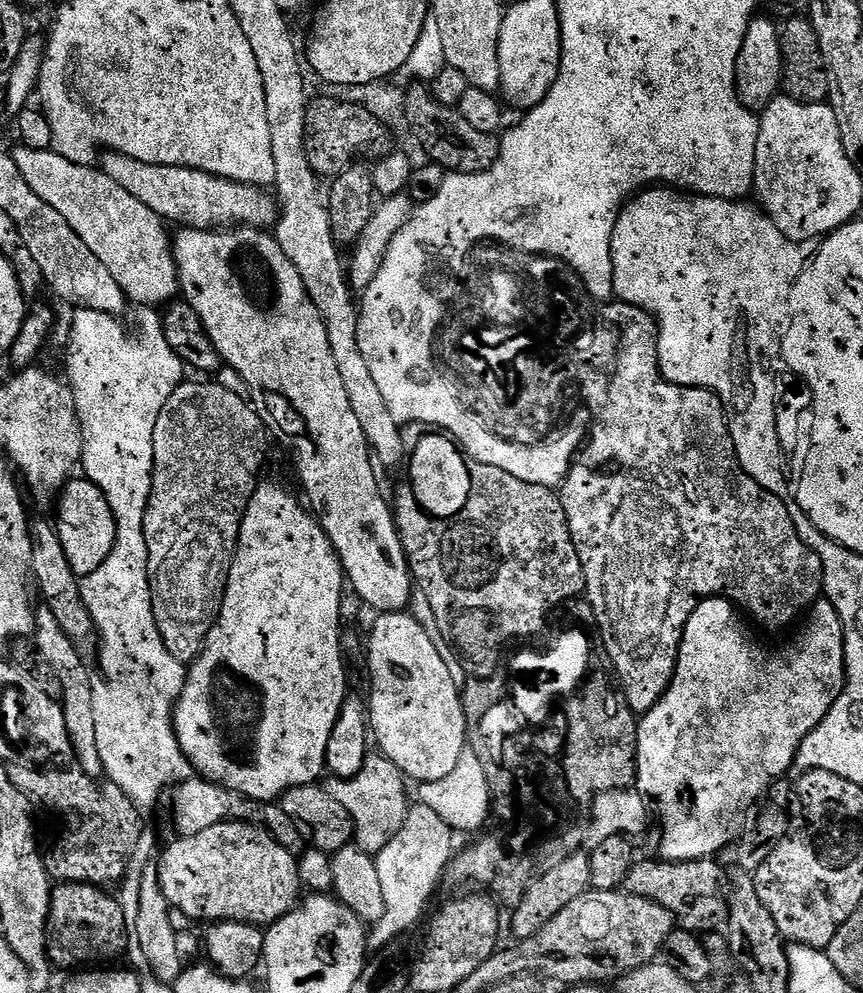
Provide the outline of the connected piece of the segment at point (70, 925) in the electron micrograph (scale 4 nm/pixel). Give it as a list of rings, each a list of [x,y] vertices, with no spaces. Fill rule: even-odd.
[[[59,883],[52,891],[48,915],[48,956],[55,967],[80,968],[92,958],[112,958],[122,953],[129,940],[130,922],[119,902],[99,885]]]

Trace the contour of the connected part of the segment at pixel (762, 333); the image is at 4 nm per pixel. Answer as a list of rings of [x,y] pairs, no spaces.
[[[652,186],[633,195],[620,209],[612,235],[614,296],[651,312],[660,326],[656,354],[660,374],[672,384],[711,388],[728,413],[738,462],[766,490],[787,493],[788,475],[779,472],[773,446],[772,363],[782,356],[782,341],[792,322],[790,294],[794,282],[816,254],[817,241],[786,238],[755,203],[698,196],[672,186]]]

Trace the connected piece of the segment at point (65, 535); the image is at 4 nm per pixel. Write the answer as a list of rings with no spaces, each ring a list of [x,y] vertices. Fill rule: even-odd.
[[[90,479],[69,480],[59,493],[58,499],[60,499],[58,531],[62,538],[62,547],[66,549],[66,558],[70,558],[70,566],[76,575],[83,578],[98,570],[98,566],[102,566],[102,562],[110,558],[110,550],[114,550],[116,541],[116,519],[110,508],[110,502],[106,502],[103,490]]]

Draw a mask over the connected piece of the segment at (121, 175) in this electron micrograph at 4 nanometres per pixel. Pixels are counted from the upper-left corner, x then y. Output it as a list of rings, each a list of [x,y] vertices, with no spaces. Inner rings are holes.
[[[108,150],[102,156],[102,171],[114,178],[114,182],[118,182],[122,190],[134,194],[138,202],[150,206],[150,210],[154,210],[154,214],[160,216],[163,221],[173,220],[176,226],[209,230],[243,226],[268,230],[278,219],[277,201],[271,195],[268,197],[263,192],[263,187],[228,180],[224,176],[215,176],[197,168],[138,162],[138,158]]]

